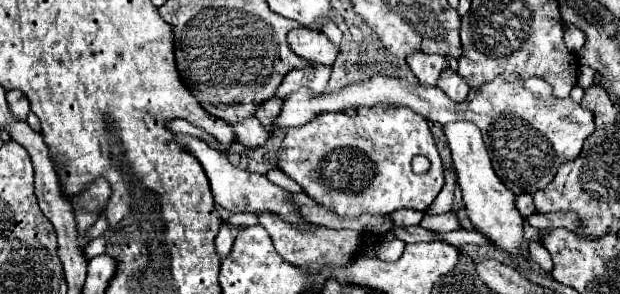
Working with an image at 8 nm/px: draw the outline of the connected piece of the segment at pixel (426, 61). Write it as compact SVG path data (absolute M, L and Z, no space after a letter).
M416 51L408 55L406 63L412 69L412 73L418 77L418 81L426 85L436 85L436 79L448 67L448 61L442 55L424 53L424 51Z

